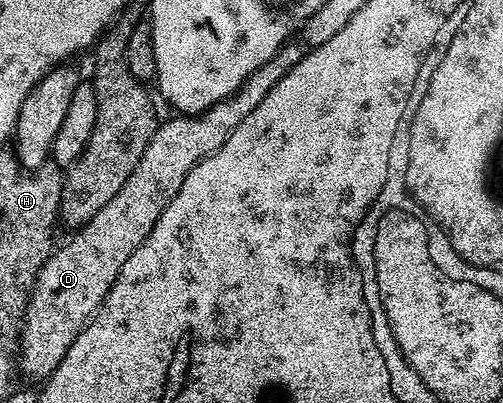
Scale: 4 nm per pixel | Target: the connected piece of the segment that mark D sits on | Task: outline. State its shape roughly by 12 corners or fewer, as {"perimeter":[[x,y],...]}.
{"perimeter":[[292,41],[200,115],[130,181],[38,273],[18,358],[44,381],[190,169],[304,58]]}

